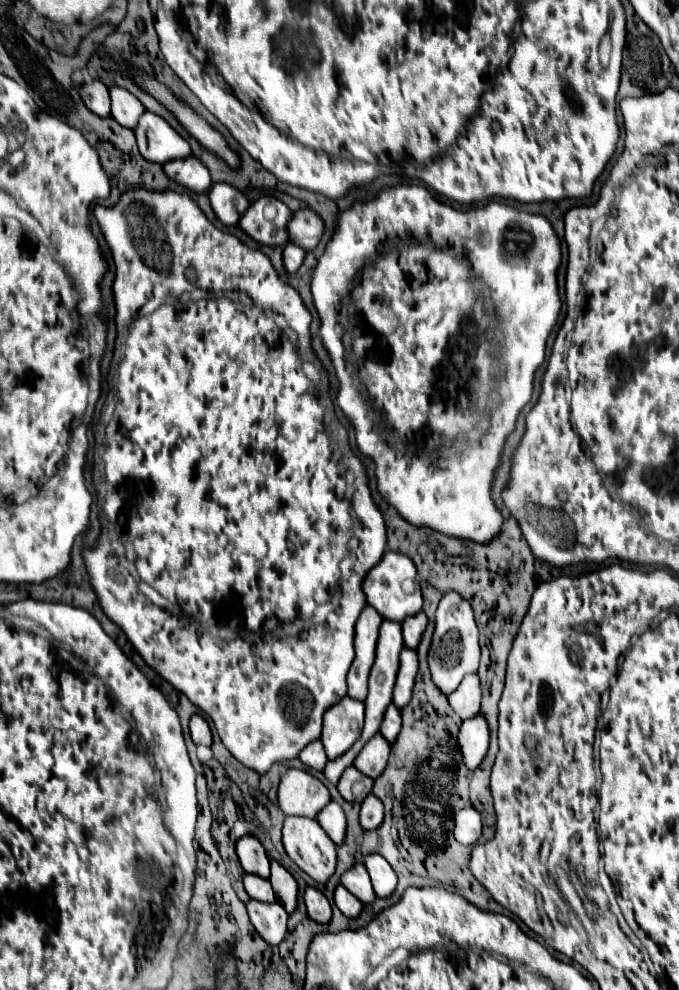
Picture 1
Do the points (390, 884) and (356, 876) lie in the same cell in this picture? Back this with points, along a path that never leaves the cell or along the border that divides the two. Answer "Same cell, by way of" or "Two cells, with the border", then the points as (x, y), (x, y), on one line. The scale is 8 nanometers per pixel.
Two cells, with the border (364, 863), (364, 866), (366, 866), (366, 870), (370, 875), (370, 880), (377, 897)

